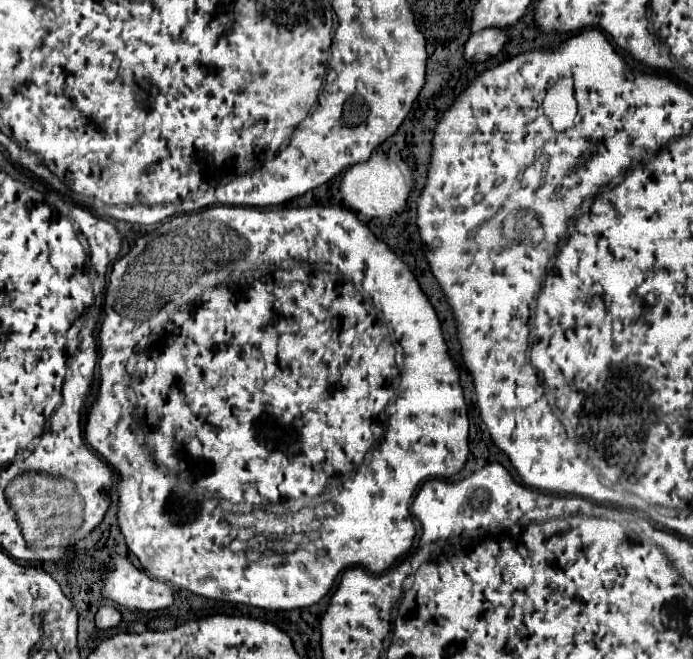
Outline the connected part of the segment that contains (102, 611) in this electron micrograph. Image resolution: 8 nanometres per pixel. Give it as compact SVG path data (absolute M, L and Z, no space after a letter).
M104 605L104 607L100 607L98 613L96 613L96 627L100 627L100 629L108 629L108 627L118 625L120 619L122 619L122 613L120 613L116 607Z

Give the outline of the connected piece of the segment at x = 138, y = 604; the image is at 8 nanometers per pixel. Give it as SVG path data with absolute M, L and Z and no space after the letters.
M114 555L114 571L106 579L102 591L126 609L156 611L172 605L172 591L166 583L148 577L120 555Z

